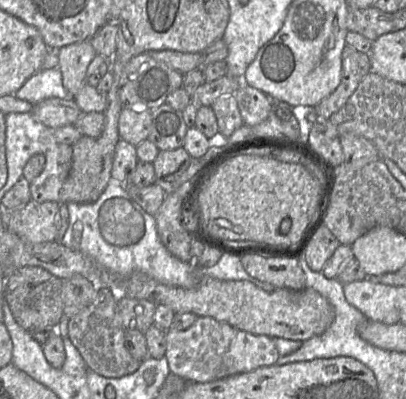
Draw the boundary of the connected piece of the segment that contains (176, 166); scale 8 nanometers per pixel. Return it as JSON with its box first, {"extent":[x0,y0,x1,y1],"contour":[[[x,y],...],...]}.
{"extent":[152,147,192,187],"contour":[[[184,147],[174,150],[159,151],[157,157],[152,162],[156,182],[165,187],[172,187],[174,181],[188,168],[192,158]]]}

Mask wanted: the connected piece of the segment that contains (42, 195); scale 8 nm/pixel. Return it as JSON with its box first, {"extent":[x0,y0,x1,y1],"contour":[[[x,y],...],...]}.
{"extent":[30,143,72,202],"contour":[[[58,143],[44,155],[46,163],[43,171],[30,182],[31,197],[37,202],[58,202],[72,165],[72,145]]]}

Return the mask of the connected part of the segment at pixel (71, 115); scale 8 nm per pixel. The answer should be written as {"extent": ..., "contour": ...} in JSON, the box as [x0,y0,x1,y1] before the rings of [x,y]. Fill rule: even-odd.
{"extent":[31,98,82,129],"contour":[[[48,98],[34,104],[31,113],[45,126],[55,129],[66,125],[74,125],[82,111],[73,98]]]}

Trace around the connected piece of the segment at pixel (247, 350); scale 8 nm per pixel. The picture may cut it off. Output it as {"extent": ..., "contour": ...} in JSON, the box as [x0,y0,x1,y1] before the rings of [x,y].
{"extent":[165,316,280,383],"contour":[[[199,316],[185,330],[170,328],[166,331],[165,357],[171,373],[187,381],[205,383],[275,365],[280,354],[269,336],[252,334],[212,317]]]}

